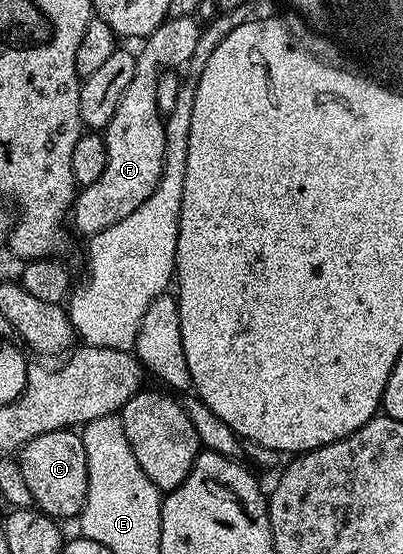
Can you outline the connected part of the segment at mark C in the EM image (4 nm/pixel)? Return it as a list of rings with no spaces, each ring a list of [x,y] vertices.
[[[75,429],[42,432],[42,436],[34,436],[34,440],[27,442],[19,451],[18,461],[22,472],[22,480],[26,480],[26,488],[30,488],[33,503],[44,513],[49,514],[51,518],[65,520],[64,518],[75,519],[83,512],[86,504],[86,492],[88,491],[86,448]]]

